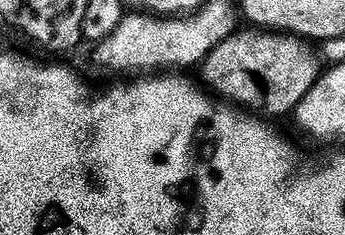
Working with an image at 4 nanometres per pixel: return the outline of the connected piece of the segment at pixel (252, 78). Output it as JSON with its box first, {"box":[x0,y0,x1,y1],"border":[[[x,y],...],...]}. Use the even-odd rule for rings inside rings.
{"box":[201,26,321,118],"border":[[[243,26],[217,42],[201,61],[202,83],[216,97],[260,118],[288,115],[294,113],[321,71],[319,56],[310,47],[314,48],[304,37],[289,32]]]}

